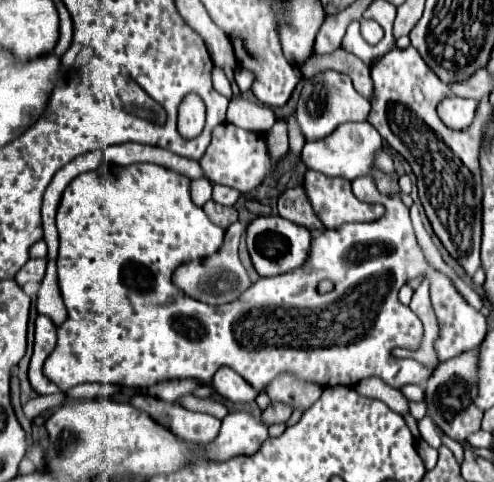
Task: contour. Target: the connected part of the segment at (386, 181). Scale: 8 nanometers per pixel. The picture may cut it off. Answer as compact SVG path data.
M376 171L376 183L378 183L378 189L382 193L392 193L392 191L400 193L400 189L398 189L398 175L382 175L380 171Z

